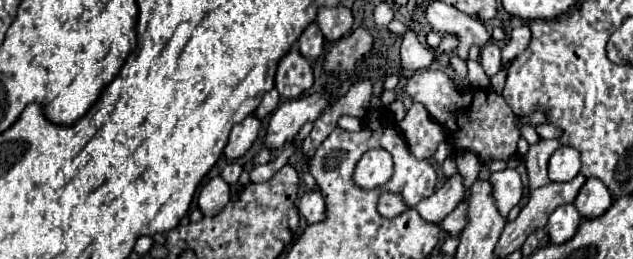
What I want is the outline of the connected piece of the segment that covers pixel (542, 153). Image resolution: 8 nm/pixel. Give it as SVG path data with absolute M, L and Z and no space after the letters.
M542 139L536 145L530 145L528 155L526 155L526 167L528 167L528 179L530 179L530 189L538 189L546 185L548 179L548 159L550 155L560 147L558 139Z

